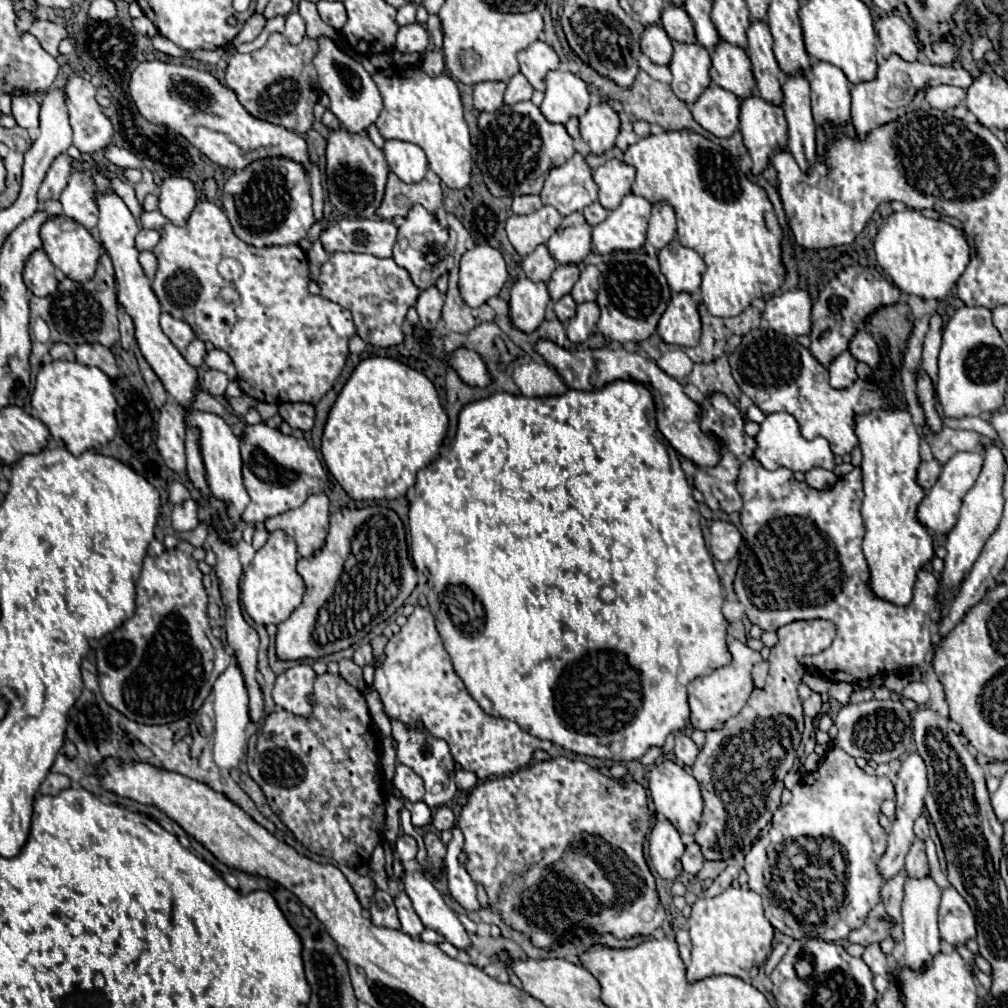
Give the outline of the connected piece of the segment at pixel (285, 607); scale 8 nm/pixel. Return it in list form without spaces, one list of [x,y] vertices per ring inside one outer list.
[[[282,530],[272,532],[268,542],[256,552],[242,580],[242,602],[248,616],[256,624],[264,624],[264,626],[280,624],[290,616],[290,612],[294,612],[294,608],[298,608],[298,604],[302,604],[306,584],[302,576],[296,572],[296,562],[298,562],[296,544]]]

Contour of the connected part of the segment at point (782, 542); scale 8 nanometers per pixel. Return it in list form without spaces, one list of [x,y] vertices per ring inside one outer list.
[[[750,458],[746,464],[740,466],[738,494],[742,496],[742,528],[744,540],[756,554],[760,562],[760,570],[764,574],[764,582],[752,580],[734,580],[734,592],[738,600],[746,608],[746,616],[752,624],[760,626],[762,630],[778,630],[784,624],[794,620],[812,620],[812,618],[826,618],[836,624],[836,638],[828,650],[816,656],[808,656],[808,666],[814,668],[818,674],[832,682],[860,682],[870,680],[878,674],[904,674],[912,668],[918,668],[926,678],[930,670],[930,656],[932,656],[932,636],[930,626],[936,614],[936,590],[938,580],[934,574],[920,570],[920,576],[914,584],[914,596],[910,604],[896,606],[888,600],[878,598],[870,588],[870,566],[862,554],[862,540],[864,540],[864,522],[860,516],[862,506],[862,470],[854,468],[850,474],[842,476],[834,488],[830,490],[814,490],[794,478],[788,468],[778,468],[774,472],[762,468],[756,458]]]

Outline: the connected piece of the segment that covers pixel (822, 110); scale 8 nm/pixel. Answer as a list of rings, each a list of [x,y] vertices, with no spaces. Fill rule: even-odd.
[[[826,62],[812,64],[810,98],[818,124],[844,124],[850,120],[850,82],[838,66]]]

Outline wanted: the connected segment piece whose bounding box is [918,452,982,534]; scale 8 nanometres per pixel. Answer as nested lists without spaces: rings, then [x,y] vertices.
[[[958,452],[942,466],[942,474],[940,474],[938,482],[924,496],[924,500],[920,502],[920,508],[918,508],[918,520],[932,534],[948,534],[954,528],[960,506],[962,506],[962,498],[974,486],[974,480],[978,478],[980,470],[982,470],[982,454],[980,452]]]

